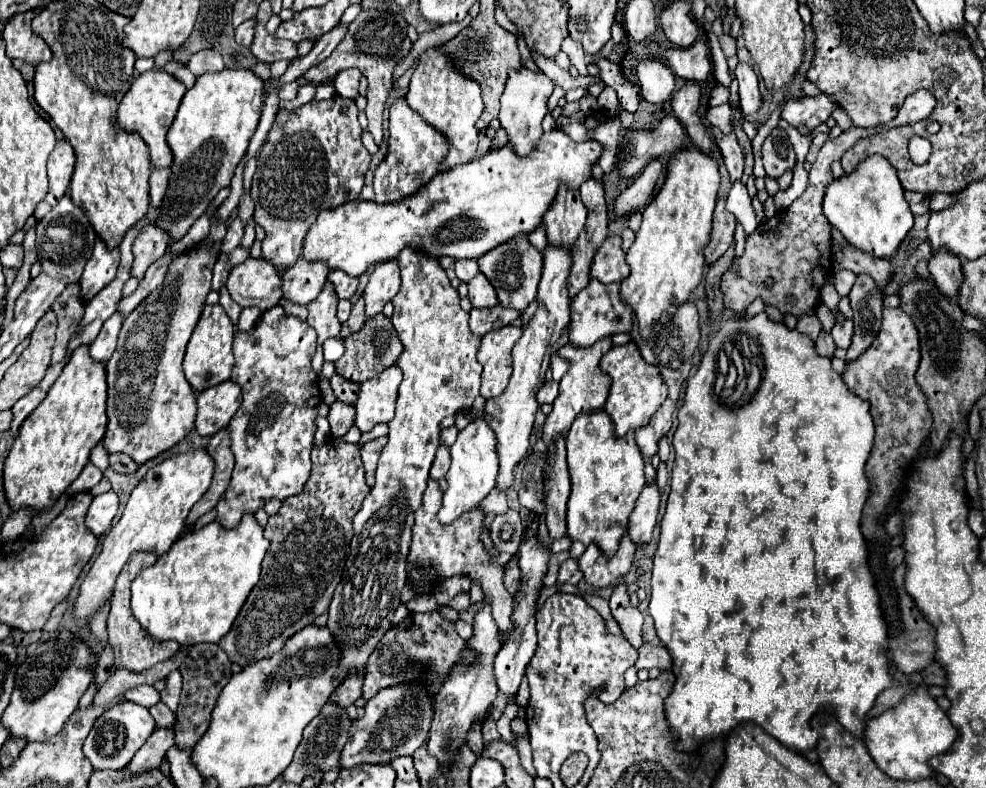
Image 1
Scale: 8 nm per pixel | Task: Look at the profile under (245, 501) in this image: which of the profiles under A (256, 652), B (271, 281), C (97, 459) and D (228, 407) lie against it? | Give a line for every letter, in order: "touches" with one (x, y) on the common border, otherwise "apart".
A: touches (306, 481)
B: touches (270, 307)
C: apart
D: touches (240, 403)

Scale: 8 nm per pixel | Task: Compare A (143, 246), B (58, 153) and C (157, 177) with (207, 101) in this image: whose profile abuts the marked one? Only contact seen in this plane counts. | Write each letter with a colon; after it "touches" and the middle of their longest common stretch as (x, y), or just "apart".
A: touches (164, 230)
B: apart
C: touches (166, 189)

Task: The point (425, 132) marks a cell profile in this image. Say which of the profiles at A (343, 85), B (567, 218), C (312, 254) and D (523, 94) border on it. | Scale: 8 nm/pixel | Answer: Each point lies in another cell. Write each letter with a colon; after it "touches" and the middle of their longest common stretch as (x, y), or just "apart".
A: apart
B: apart
C: touches (409, 196)
D: apart

